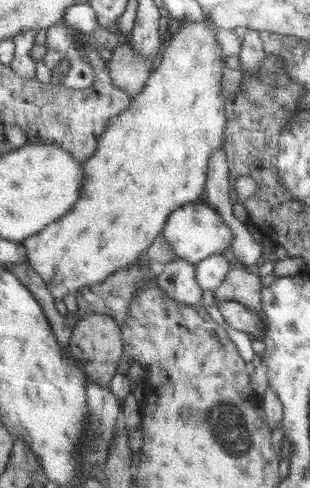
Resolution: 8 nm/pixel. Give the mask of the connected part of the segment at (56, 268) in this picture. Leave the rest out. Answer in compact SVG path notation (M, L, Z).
M186 22L180 29L175 35L165 38L161 65L151 72L146 80L146 85L133 97L132 106L129 106L125 113L122 113L119 117L114 117L109 122L108 129L105 130L104 136L100 138L96 153L84 163L85 186L83 192L81 192L81 198L59 220L52 222L51 225L46 226L39 233L22 241L30 269L43 279L47 290L54 296L55 300L61 300L67 294L75 294L84 286L100 284L100 282L112 276L114 272L128 269L140 259L142 254L147 252L153 238L155 238L155 234L157 236L161 234L163 226L169 221L169 212L175 212L183 205L187 205L187 202L193 203L193 200L197 200L199 196L203 195L203 188L207 184L209 158L215 150L219 150L223 146L223 126L225 126L225 122L228 122L228 118L225 118L223 102L219 100L221 74L223 74L222 50L219 50L219 44L215 42L215 33L211 32L205 23Z

